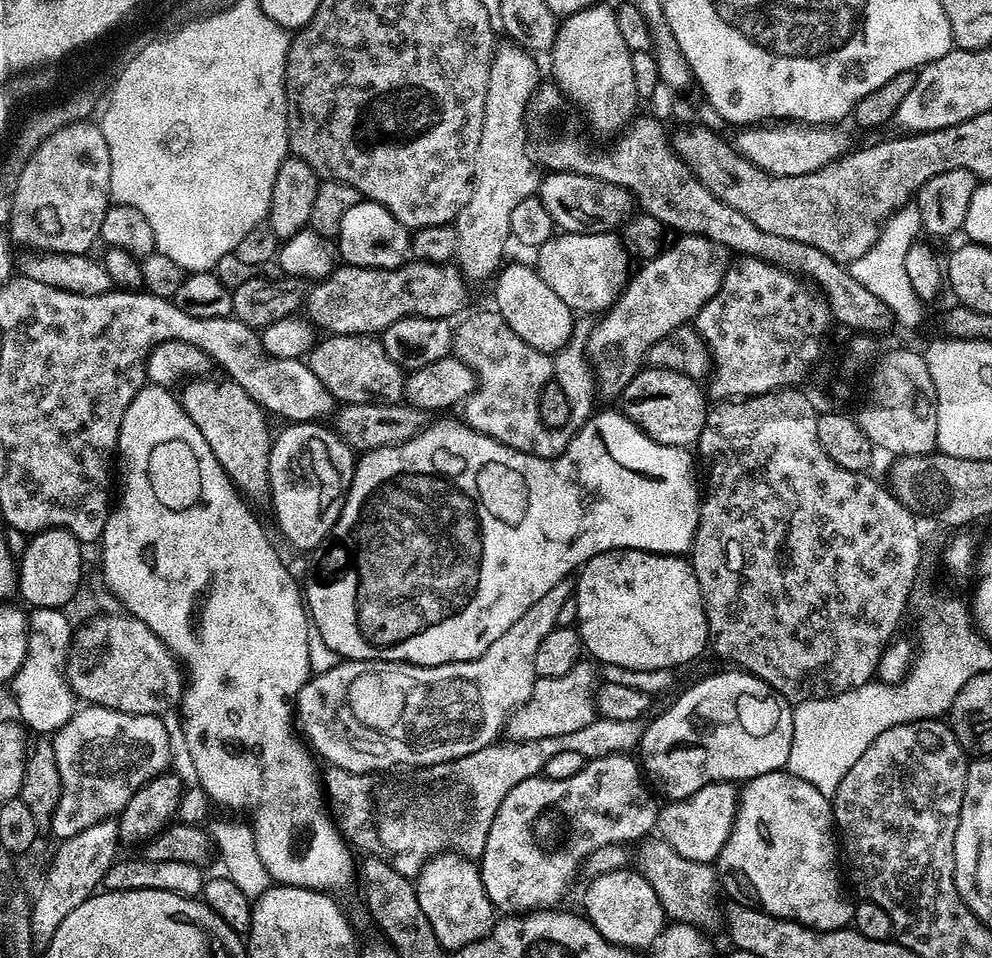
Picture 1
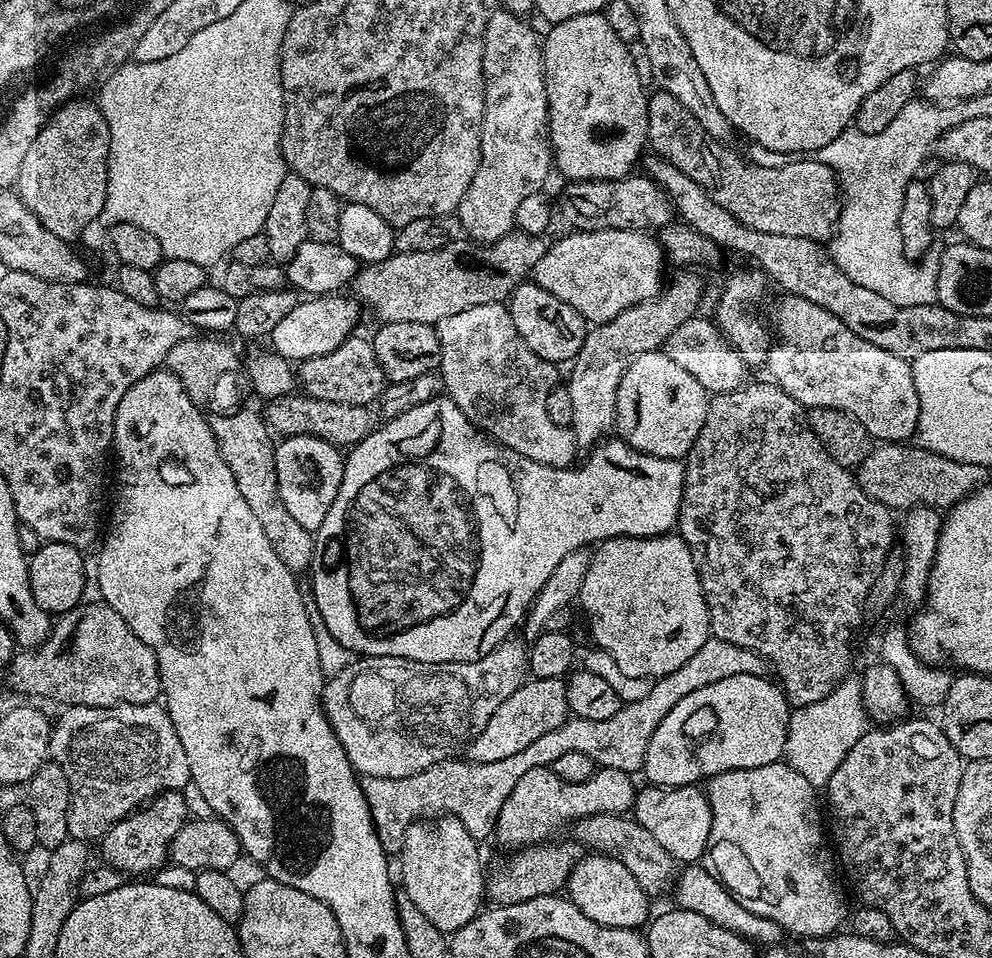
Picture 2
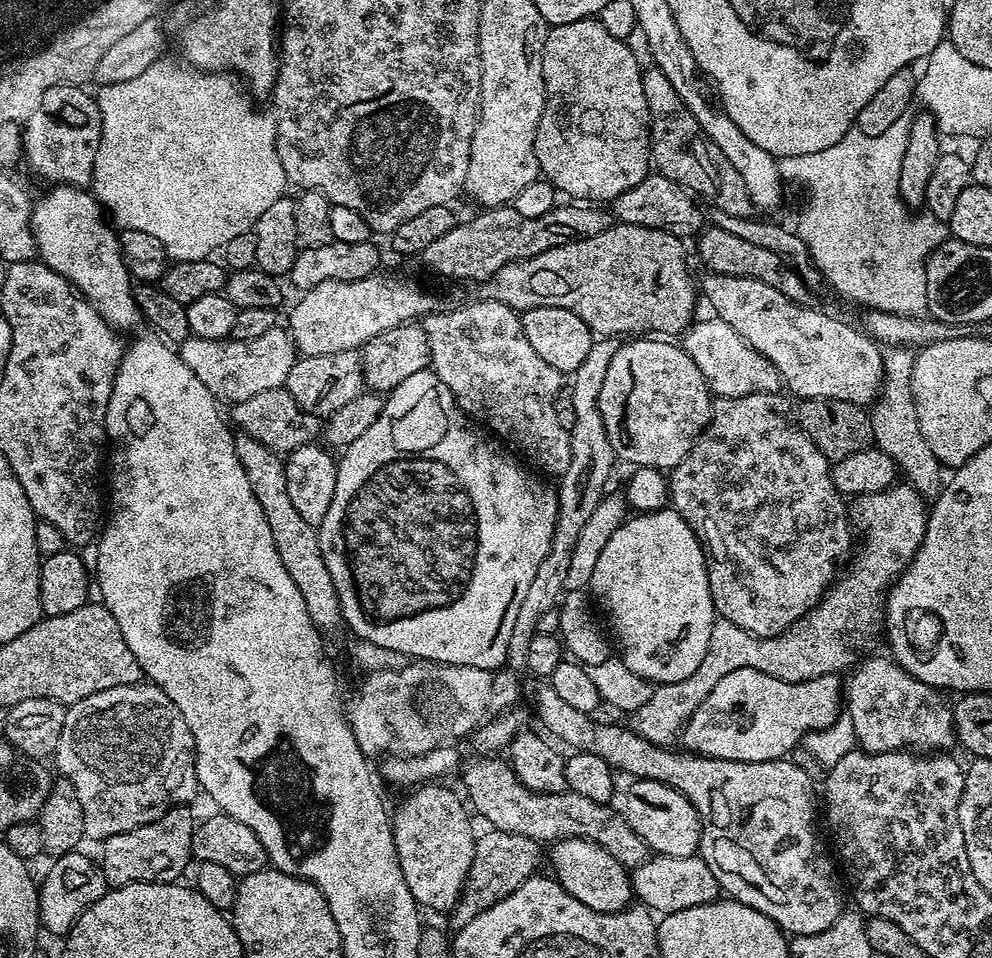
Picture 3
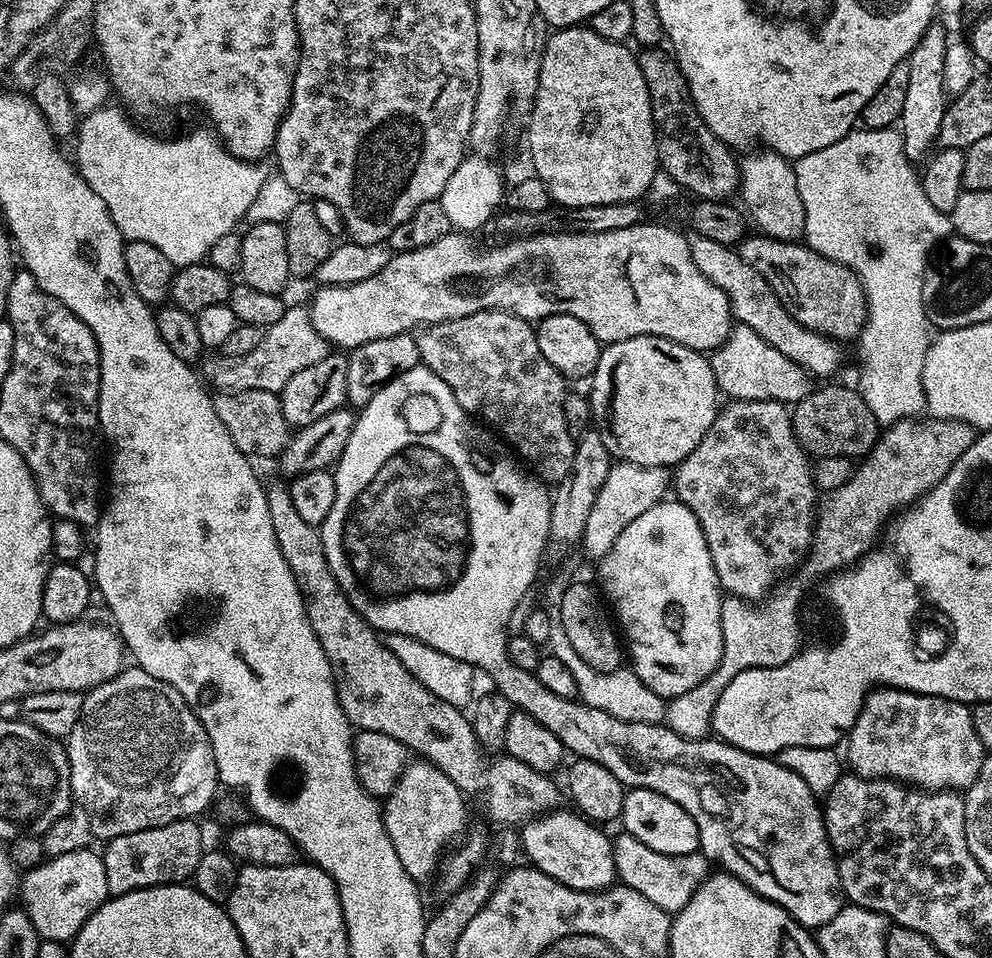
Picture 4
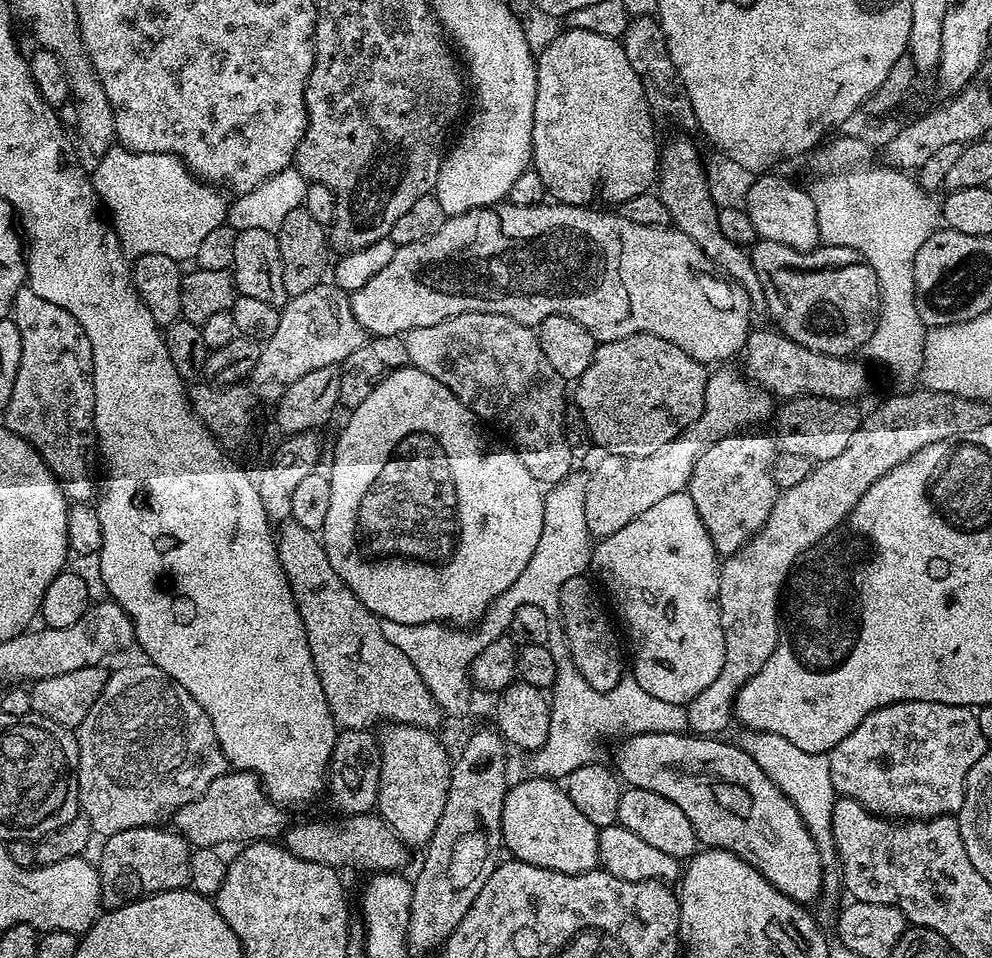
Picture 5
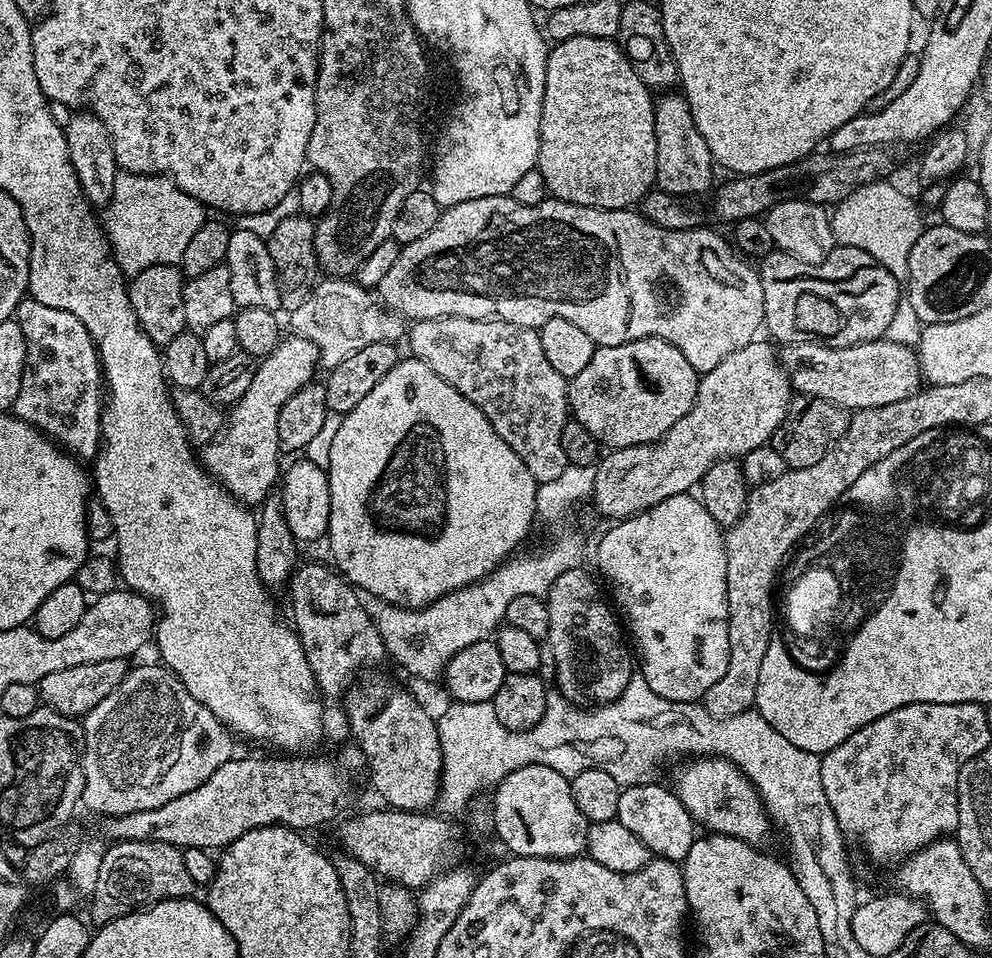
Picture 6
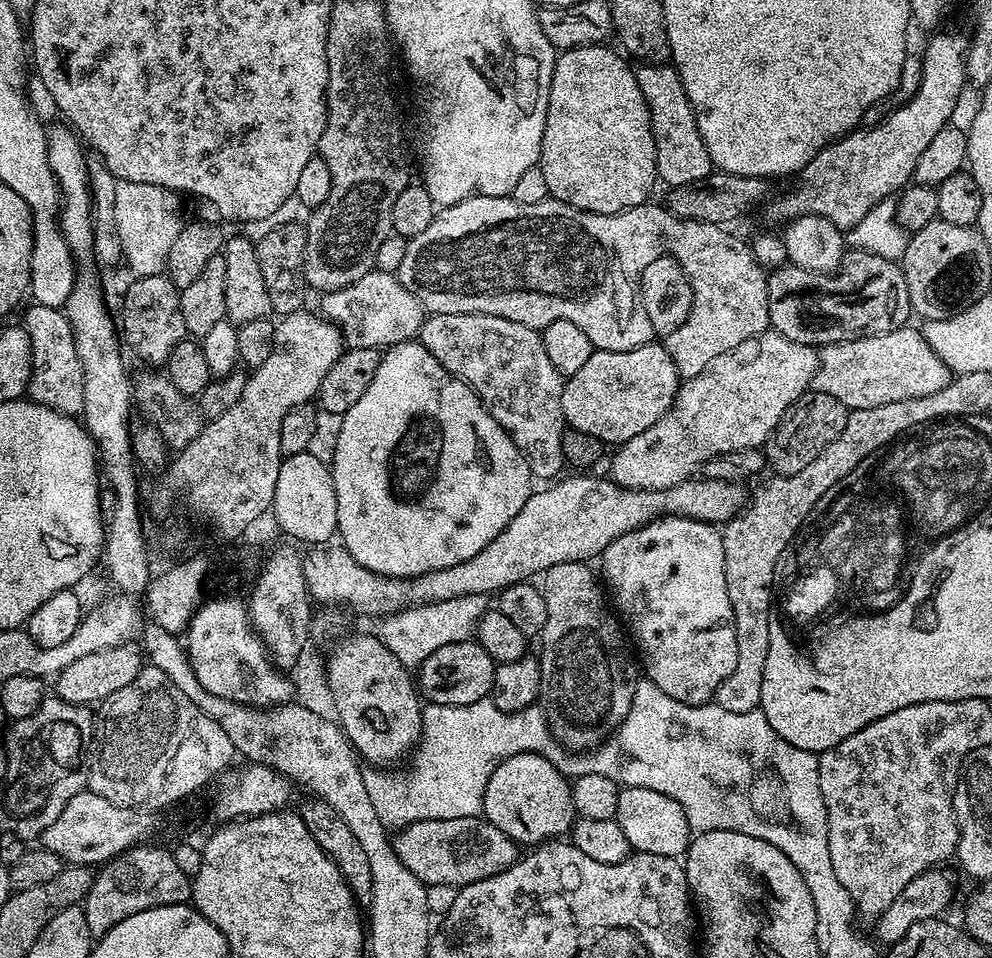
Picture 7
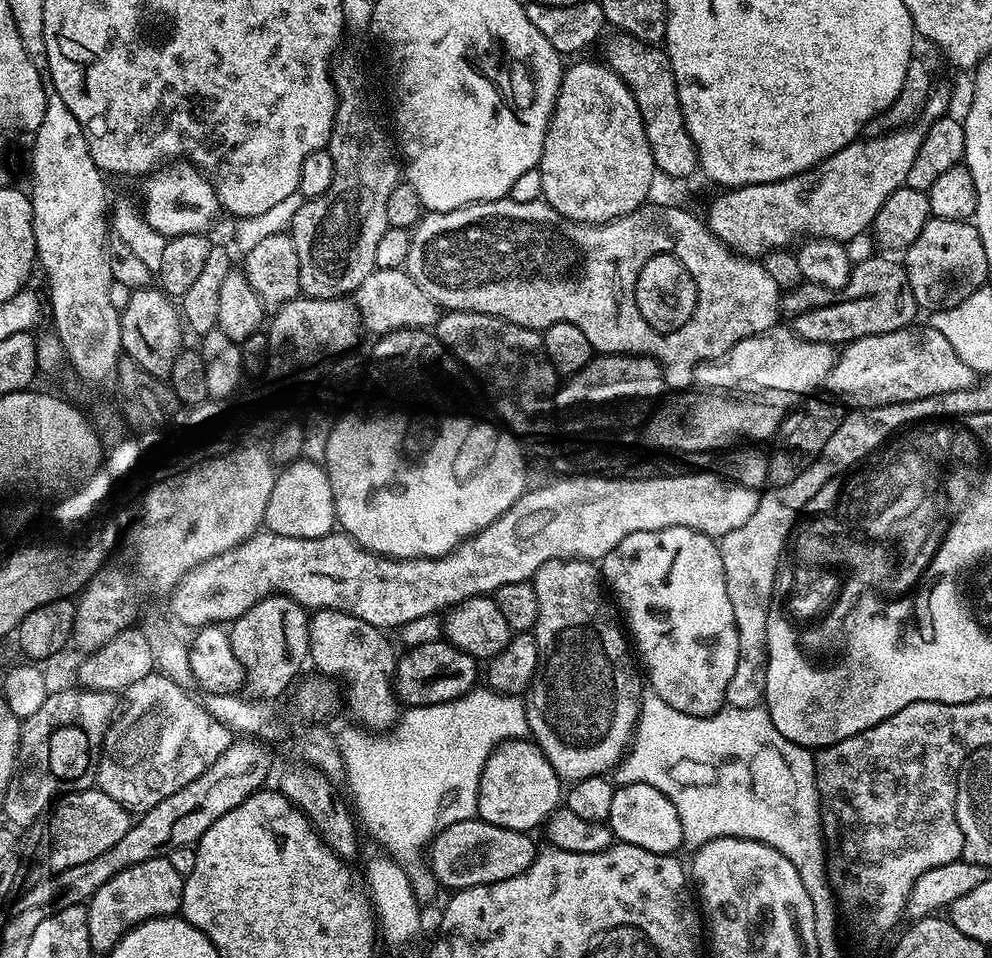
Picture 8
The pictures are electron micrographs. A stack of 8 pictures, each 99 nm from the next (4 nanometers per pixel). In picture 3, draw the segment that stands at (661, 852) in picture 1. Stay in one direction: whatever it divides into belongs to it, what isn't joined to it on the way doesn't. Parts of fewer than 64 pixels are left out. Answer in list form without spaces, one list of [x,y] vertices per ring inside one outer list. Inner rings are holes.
[[[476,758],[468,769],[465,767],[464,788],[468,791],[466,800],[474,809],[475,815],[489,820],[491,827],[510,834],[525,835],[539,842],[555,842],[566,838],[586,838],[598,846],[610,850],[614,858],[631,870],[648,859],[650,849],[648,843],[628,825],[628,819],[619,811],[615,812],[612,804],[593,802],[590,798],[582,798],[582,794],[570,791],[535,792],[526,787],[516,777],[511,763],[504,758]]]

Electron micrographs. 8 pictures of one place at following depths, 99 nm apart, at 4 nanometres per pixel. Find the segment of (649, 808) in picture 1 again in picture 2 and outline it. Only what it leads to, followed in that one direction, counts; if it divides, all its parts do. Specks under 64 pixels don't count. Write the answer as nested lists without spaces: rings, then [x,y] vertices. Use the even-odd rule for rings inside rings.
[[[551,767],[526,770],[496,815],[495,839],[500,839],[508,850],[517,850],[551,841],[552,835],[563,824],[572,826],[577,820],[594,814],[627,813],[635,805],[638,791],[637,785],[632,785],[632,780],[629,773],[613,768],[600,768],[597,775],[577,784],[558,778]]]

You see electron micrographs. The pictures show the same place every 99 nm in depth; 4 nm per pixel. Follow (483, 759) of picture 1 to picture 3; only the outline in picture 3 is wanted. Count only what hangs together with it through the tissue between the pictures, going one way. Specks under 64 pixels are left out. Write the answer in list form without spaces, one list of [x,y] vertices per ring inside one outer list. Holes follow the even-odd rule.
[[[718,618],[710,630],[708,653],[706,658],[702,658],[698,670],[694,670],[694,674],[690,674],[690,678],[686,678],[682,682],[655,685],[652,689],[650,702],[646,702],[646,706],[642,706],[638,711],[631,713],[631,727],[635,728],[639,736],[646,737],[652,744],[675,745],[675,740],[677,743],[681,739],[683,730],[688,724],[688,719],[694,714],[694,710],[698,710],[698,706],[702,706],[702,702],[706,702],[706,694],[710,694],[710,690],[714,690],[714,686],[718,686],[718,682],[722,682],[722,678],[726,678],[726,674],[734,674],[734,670],[749,668],[750,670],[758,670],[762,674],[770,674],[770,678],[778,678],[795,684],[802,680],[813,680],[819,676],[836,674],[836,666],[838,666],[838,674],[840,674],[840,664],[834,664],[834,662],[812,664],[812,662],[824,662],[824,658],[826,656],[820,654],[820,648],[818,648],[818,656],[814,656],[814,648],[810,646],[810,638],[798,638],[798,642],[796,642],[794,636],[788,636],[785,633],[774,637],[753,636],[742,626],[734,626],[734,622]]]

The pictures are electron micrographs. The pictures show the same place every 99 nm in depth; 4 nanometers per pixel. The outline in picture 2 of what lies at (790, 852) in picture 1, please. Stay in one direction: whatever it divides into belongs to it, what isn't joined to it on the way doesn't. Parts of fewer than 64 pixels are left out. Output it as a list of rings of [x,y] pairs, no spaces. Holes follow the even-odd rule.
[[[787,762],[730,770],[711,777],[706,784],[708,805],[712,808],[712,829],[706,853],[711,871],[720,877],[724,887],[746,906],[746,910],[778,922],[785,933],[792,935],[793,932],[807,938],[839,933],[840,923],[843,920],[845,923],[850,916],[850,907],[836,881],[834,856],[826,839],[826,816],[820,813],[822,800],[816,797],[816,792],[817,785],[806,782],[806,778]]]

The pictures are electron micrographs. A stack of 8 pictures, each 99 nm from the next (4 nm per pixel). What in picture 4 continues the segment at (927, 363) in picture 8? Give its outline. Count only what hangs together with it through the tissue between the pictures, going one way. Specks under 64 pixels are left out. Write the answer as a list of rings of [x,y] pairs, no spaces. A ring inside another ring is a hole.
[[[736,322],[728,337],[710,353],[716,387],[732,400],[773,400],[785,406],[794,406],[813,390],[814,380],[798,362],[790,362],[786,354],[774,350],[770,342],[758,338],[750,326]]]

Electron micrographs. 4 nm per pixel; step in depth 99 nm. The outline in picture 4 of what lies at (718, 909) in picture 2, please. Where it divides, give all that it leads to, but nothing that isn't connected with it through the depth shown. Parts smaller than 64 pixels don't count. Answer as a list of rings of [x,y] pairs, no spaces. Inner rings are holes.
[[[621,831],[612,841],[616,878],[630,890],[638,890],[649,902],[654,902],[669,914],[681,912],[690,902],[698,886],[710,875],[710,861],[703,852],[690,854],[658,854],[658,850],[650,850],[646,842],[638,842],[626,831]]]

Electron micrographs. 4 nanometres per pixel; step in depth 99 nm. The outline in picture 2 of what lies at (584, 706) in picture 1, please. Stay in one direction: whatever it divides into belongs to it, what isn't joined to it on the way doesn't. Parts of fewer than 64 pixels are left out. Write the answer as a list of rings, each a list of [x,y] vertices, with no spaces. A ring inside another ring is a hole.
[[[529,679],[520,685],[494,714],[478,735],[473,736],[466,748],[467,759],[478,762],[502,762],[502,758],[510,758],[510,754],[518,754],[518,750],[526,750],[530,742],[542,738],[542,734],[550,734],[550,730],[558,730],[570,718],[566,702],[565,681]]]

